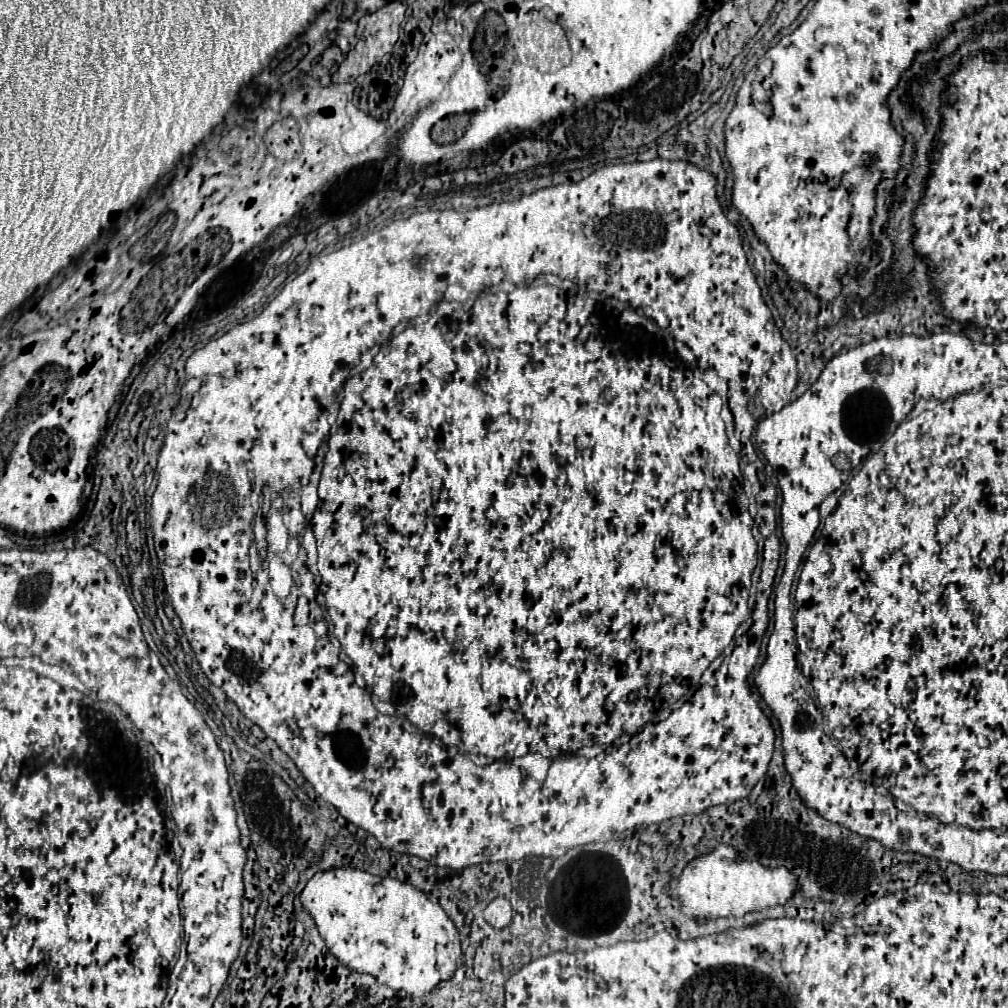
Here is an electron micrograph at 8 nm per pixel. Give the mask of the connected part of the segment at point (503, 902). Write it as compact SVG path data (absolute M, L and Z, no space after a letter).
M495 898L487 908L485 908L485 920L501 930L501 928L507 928L511 924L511 904L507 898Z

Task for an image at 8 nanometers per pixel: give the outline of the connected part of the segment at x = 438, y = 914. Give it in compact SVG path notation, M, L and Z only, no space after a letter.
M333 868L315 874L307 882L301 892L301 904L315 918L327 948L343 964L357 972L367 972L377 978L377 982L387 984L393 990L403 990L413 998L429 994L443 980L451 980L455 970L461 966L463 950L455 924L437 902L431 902L423 892L405 882L373 876L355 868Z

